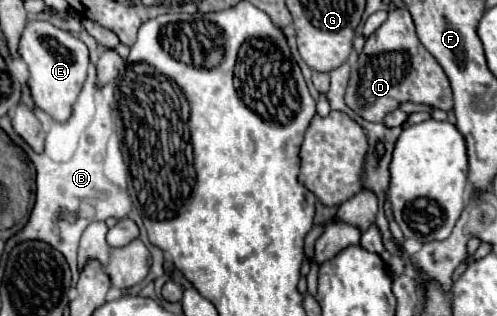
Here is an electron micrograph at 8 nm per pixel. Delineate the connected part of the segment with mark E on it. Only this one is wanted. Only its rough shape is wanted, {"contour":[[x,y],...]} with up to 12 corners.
{"contour":[[31,19],[19,53],[37,107],[65,121],[87,79],[81,39]]}

